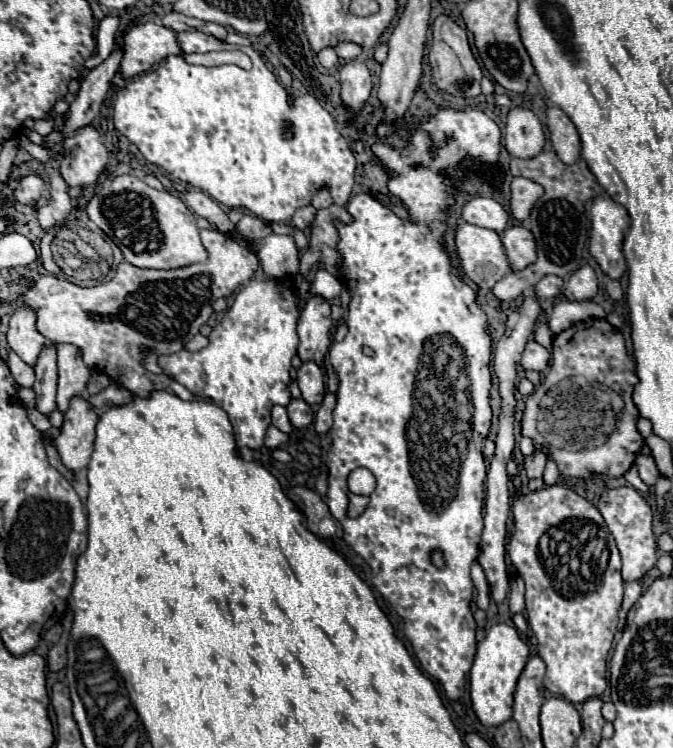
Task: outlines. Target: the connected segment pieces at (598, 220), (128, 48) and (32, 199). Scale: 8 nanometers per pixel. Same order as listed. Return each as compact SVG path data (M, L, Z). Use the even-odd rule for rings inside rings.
M606 195L596 197L590 209L590 221L590 255L598 261L600 269L608 277L620 279L626 271L622 241L630 227L628 211Z
M148 21L148 23L136 25L134 29L130 29L130 31L124 35L122 49L124 49L124 57L122 57L120 69L122 69L122 75L124 75L124 77L140 75L140 73L152 69L152 65L160 63L162 59L166 59L166 57L170 57L170 55L184 55L182 49L180 49L180 45L178 45L176 31L164 27L160 21Z
M26 175L24 179L20 179L20 183L14 189L14 199L22 205L34 205L38 201L38 197L44 191L44 179L40 179L38 175Z

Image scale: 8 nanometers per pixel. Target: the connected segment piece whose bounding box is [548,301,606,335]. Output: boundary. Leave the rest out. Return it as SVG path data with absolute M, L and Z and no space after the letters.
M562 301L554 307L554 313L548 325L558 335L566 331L572 323L578 323L590 317L606 317L606 311L594 301Z

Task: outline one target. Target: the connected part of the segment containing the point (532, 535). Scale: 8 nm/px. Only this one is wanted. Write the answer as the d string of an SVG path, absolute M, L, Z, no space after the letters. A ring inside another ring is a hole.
M552 485L540 491L514 499L514 535L508 545L510 559L518 575L526 583L526 613L538 639L538 655L546 663L544 687L570 703L584 703L590 697L602 695L608 688L607 661L618 625L624 583L618 573L620 553L614 537L606 533L606 523L600 511L584 497L568 487Z

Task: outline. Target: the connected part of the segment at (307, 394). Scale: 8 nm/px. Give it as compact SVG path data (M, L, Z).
M314 361L302 363L302 367L298 369L298 387L302 391L302 399L310 405L318 405L324 399L324 375L322 369L318 365L314 365Z

